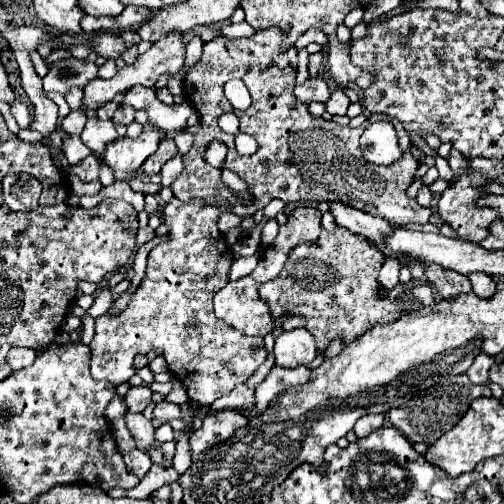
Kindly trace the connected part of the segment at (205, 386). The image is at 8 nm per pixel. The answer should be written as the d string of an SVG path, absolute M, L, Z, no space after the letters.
M172 199L164 207L164 223L168 223L168 239L156 245L150 251L146 275L140 287L134 291L130 303L120 315L102 315L96 319L96 335L90 343L92 359L90 373L98 381L110 381L112 385L128 383L134 375L134 359L138 353L148 353L152 349L164 349L164 357L172 375L186 387L188 397L210 405L218 397L228 395L238 383L248 381L254 371L266 361L266 347L262 337L248 337L238 331L232 331L226 323L220 323L212 311L214 293L228 283L230 263L234 259L230 245L224 235L218 231L218 217L228 213L232 205L226 199L220 199L216 205L208 205L204 199L190 199L188 203L180 199Z

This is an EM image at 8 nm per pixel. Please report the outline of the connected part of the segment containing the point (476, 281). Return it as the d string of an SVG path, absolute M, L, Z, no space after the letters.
M472 273L472 275L468 275L468 279L470 279L472 289L474 289L474 293L476 293L478 297L488 299L488 297L492 297L492 295L496 293L496 283L494 283L494 281L492 281L488 275Z

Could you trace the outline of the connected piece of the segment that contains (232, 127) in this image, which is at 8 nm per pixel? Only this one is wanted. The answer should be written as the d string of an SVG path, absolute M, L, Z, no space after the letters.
M234 112L225 113L220 116L218 124L226 133L235 135L239 132L239 119Z

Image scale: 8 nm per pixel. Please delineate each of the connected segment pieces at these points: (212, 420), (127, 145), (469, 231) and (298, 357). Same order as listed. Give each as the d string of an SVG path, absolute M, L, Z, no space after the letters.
M242 411L208 413L202 427L192 431L190 439L188 439L188 445L192 449L192 461L196 461L200 453L212 449L216 443L230 439L234 435L234 431L244 427L246 423L248 423L248 419Z
M144 127L144 131L132 139L132 137L116 137L112 143L106 145L107 165L110 165L116 173L118 181L126 181L134 175L134 171L144 163L152 151L156 151L160 139L166 133L158 127Z
M470 171L468 175L460 175L456 181L452 181L448 185L448 189L440 195L440 217L448 225L452 225L456 229L456 233L466 241L474 241L474 243L484 241L490 235L490 223L498 219L494 209L476 205L482 197L486 197L486 193L482 193L482 189L490 183L492 183L492 179L486 179L484 173Z
M306 329L284 331L280 337L276 337L274 365L298 367L302 363L310 363L314 357L316 357L316 343Z

